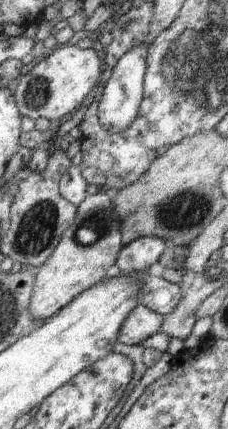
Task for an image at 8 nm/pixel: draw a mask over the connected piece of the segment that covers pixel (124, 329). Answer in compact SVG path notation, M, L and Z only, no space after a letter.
M139 304L132 313L128 313L124 325L118 331L118 341L126 345L138 345L148 339L150 335L160 332L164 316L150 311Z

